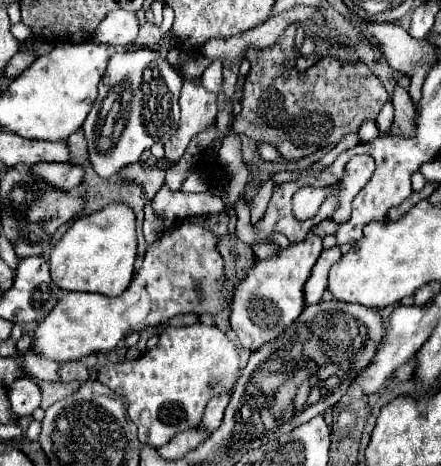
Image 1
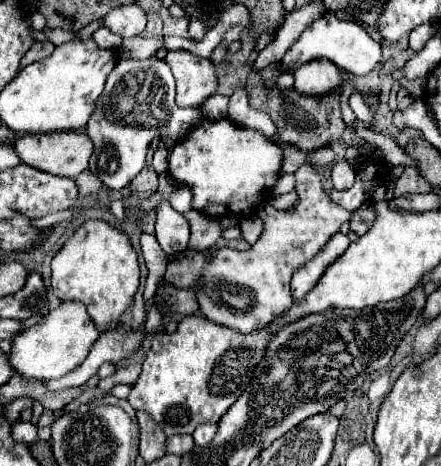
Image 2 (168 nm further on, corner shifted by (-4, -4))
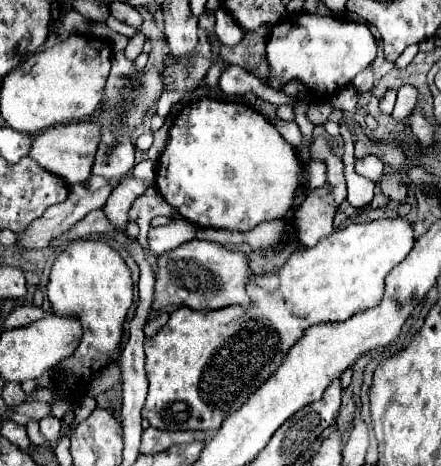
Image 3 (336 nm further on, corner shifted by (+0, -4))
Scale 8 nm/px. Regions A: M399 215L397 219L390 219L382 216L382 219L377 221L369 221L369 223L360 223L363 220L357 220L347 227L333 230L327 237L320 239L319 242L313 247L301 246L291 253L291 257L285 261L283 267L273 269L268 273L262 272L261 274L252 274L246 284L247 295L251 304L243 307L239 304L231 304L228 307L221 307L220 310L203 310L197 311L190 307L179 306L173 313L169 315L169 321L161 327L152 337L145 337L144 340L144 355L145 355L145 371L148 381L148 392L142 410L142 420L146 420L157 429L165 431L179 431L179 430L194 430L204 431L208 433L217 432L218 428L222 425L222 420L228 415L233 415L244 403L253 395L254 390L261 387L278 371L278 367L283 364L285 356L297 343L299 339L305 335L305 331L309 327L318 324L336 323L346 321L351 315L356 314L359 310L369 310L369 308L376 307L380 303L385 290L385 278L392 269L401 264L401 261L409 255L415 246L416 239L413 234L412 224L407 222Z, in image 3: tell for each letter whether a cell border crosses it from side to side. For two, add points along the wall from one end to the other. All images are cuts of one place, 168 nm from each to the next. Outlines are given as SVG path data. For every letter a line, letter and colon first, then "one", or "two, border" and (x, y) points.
A: one

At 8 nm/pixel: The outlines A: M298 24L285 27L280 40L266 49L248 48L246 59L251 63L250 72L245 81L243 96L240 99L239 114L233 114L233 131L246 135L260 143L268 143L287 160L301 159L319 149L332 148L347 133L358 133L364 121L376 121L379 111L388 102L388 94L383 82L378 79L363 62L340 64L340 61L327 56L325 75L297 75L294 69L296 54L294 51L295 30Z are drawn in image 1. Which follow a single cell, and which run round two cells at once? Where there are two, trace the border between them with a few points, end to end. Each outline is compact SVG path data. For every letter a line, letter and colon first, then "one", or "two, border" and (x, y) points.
A: one

